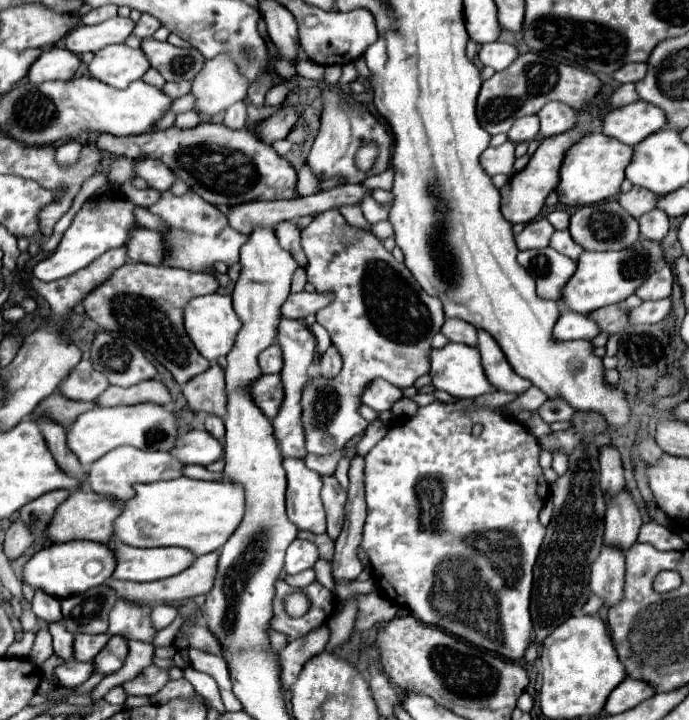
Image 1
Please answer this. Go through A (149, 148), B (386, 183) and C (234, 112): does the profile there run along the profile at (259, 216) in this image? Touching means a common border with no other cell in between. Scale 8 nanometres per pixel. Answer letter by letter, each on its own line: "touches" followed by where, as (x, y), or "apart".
A: touches (265, 199)
B: touches (366, 187)
C: apart

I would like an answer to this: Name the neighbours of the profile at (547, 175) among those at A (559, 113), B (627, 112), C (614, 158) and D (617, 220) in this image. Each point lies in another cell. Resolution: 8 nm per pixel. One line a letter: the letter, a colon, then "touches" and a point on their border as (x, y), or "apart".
A: touches (566, 131)
B: touches (601, 123)
C: touches (565, 152)
D: apart

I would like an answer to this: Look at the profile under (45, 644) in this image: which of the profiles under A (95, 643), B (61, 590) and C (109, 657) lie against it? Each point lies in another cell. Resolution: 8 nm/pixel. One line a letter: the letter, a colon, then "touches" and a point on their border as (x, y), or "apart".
A: apart
B: apart
C: apart

